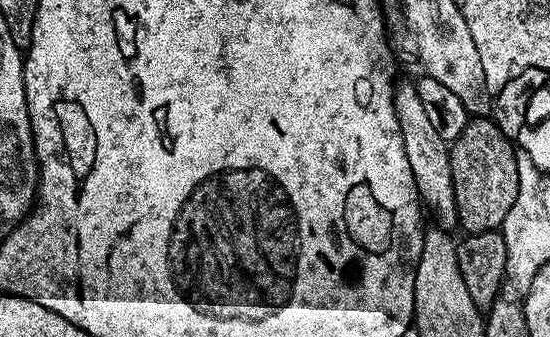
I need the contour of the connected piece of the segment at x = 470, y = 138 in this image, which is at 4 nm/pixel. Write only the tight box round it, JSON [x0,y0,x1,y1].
[450,116,521,234]

